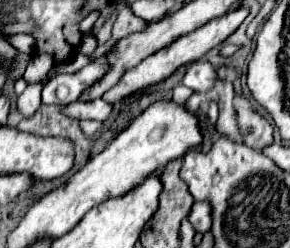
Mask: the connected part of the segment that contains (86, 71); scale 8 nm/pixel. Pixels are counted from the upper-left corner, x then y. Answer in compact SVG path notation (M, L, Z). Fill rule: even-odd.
M98 59L92 61L90 65L86 65L84 69L80 69L78 73L72 75L56 75L54 79L50 79L44 89L42 89L42 103L48 105L68 105L74 103L78 99L78 95L92 85L94 81L98 81L104 73L108 71L106 67L106 59Z

